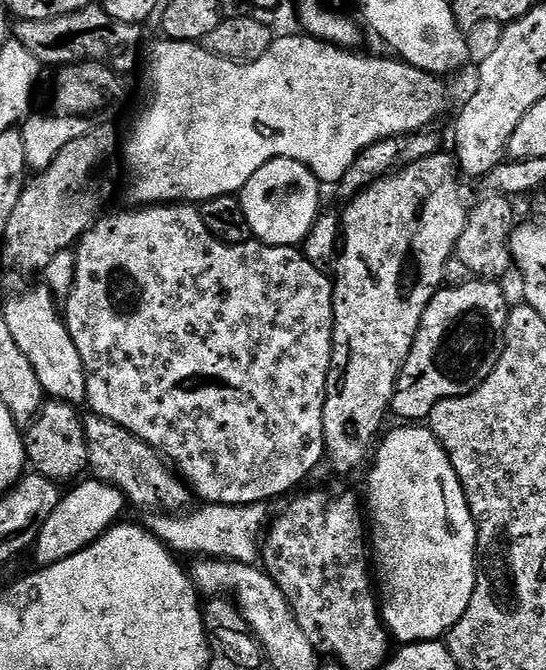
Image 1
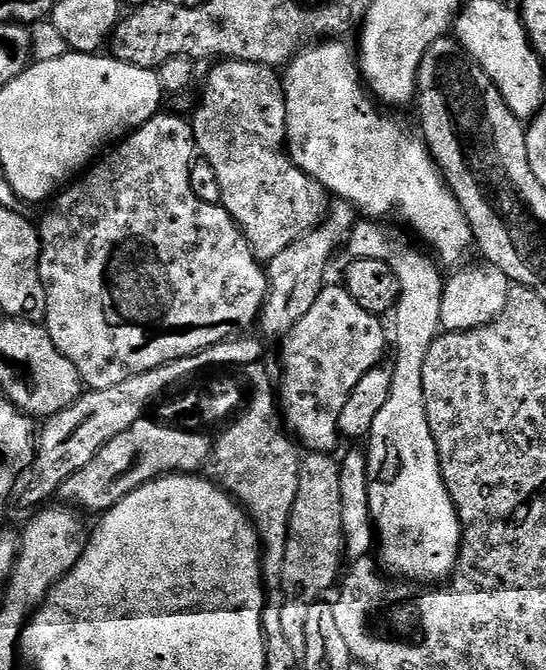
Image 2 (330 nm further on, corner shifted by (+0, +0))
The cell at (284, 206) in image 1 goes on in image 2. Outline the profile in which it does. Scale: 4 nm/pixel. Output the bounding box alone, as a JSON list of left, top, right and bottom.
[282,38,473,265]

